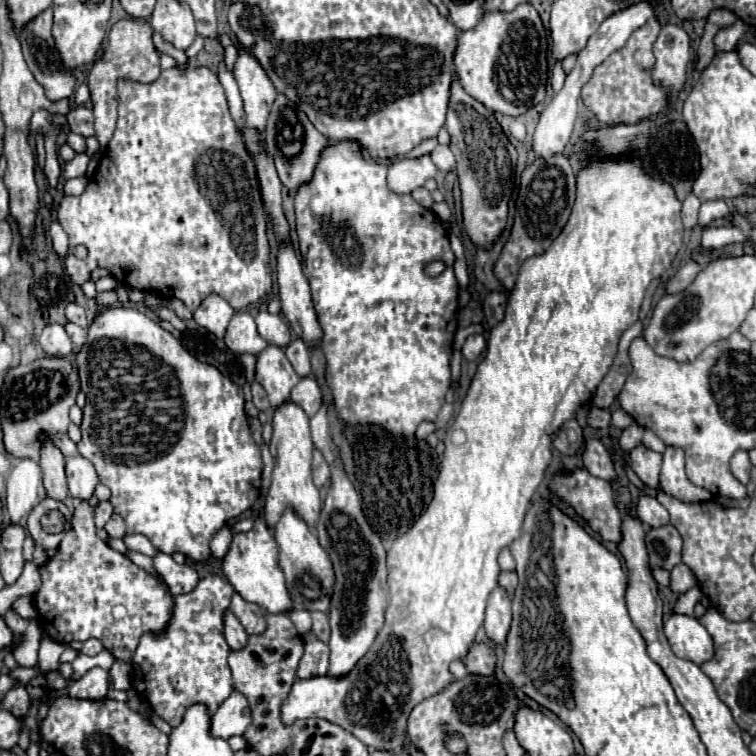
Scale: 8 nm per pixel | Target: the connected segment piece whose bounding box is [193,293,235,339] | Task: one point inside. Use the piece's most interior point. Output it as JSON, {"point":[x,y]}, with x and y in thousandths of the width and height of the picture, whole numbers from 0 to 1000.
{"point":[284,414]}

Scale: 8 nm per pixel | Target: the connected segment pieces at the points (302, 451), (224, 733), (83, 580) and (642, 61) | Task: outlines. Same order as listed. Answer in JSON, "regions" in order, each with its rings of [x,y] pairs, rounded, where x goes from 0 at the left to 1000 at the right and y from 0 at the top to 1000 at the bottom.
{"regions":[[[[377,533],[361,546],[361,581],[358,581],[358,602],[364,610],[356,655],[351,660],[351,692],[361,702],[364,692],[374,681],[377,673],[390,676],[409,700],[417,700],[425,679],[425,655],[411,636],[411,599],[414,583],[409,570],[409,552],[396,536]]],[[[306,917],[300,927],[292,930],[292,935],[279,946],[279,972],[290,978],[303,978],[308,972],[321,972],[327,964],[327,956],[332,956],[332,940],[327,935],[327,925],[316,917]]],[[[115,663],[99,671],[94,697],[86,702],[86,710],[78,718],[73,737],[62,739],[62,745],[52,753],[54,774],[44,784],[44,800],[49,806],[52,827],[62,837],[62,843],[73,845],[75,851],[115,848],[126,843],[142,858],[149,861],[152,872],[168,872],[171,877],[179,864],[179,856],[184,853],[184,840],[189,840],[192,835],[210,837],[216,835],[216,829],[221,829],[221,819],[226,816],[229,790],[216,771],[210,771],[194,755],[181,750],[173,739],[155,731],[152,726],[147,726],[139,716],[128,710],[123,681],[126,681],[126,673]]],[[[864,22],[858,25],[848,38],[843,38],[829,60],[813,70],[808,70],[782,99],[776,112],[769,120],[771,136],[779,142],[779,147],[790,155],[792,163],[840,163],[848,155],[866,152],[877,136],[880,136],[880,120],[877,115],[866,112],[856,91],[866,83],[866,75],[861,70],[861,62],[872,46],[872,28]]]]}

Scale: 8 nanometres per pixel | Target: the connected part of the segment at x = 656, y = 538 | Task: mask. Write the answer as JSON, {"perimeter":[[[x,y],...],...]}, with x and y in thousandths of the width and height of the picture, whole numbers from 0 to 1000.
{"perimeter":[[[890,694],[856,700],[853,724],[858,731],[858,745],[864,750],[888,755],[896,745],[901,745],[901,708]]]}

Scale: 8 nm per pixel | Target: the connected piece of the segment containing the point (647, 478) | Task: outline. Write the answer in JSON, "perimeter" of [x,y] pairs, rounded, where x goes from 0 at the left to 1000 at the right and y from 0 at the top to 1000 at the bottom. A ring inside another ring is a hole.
{"perimeter":[[[853,589],[840,591],[840,597],[832,599],[832,615],[843,626],[843,631],[856,644],[872,644],[872,623],[874,623],[874,599],[866,599],[856,594]]]}

